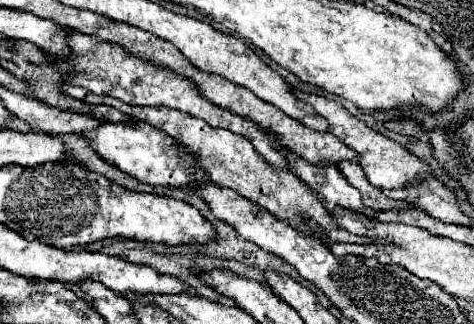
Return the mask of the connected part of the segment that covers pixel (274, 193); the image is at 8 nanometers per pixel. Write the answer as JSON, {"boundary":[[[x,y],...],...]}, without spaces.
{"boundary":[[[64,86],[62,92],[66,96],[72,96],[76,100],[86,102],[86,104],[112,106],[112,108],[120,110],[122,114],[130,116],[132,120],[142,120],[142,122],[162,130],[164,134],[174,138],[176,144],[184,148],[184,152],[188,152],[190,156],[196,158],[196,164],[206,172],[210,182],[214,182],[218,186],[224,186],[224,188],[232,188],[240,196],[244,196],[244,198],[252,200],[254,204],[266,208],[270,214],[278,216],[280,220],[288,220],[290,226],[300,228],[306,234],[312,234],[312,228],[304,222],[304,218],[298,212],[306,212],[308,218],[316,220],[320,224],[320,228],[328,234],[328,238],[334,240],[334,242],[356,242],[356,244],[370,244],[372,242],[372,240],[366,240],[366,238],[360,238],[360,236],[352,236],[350,232],[338,228],[338,224],[334,224],[334,218],[330,216],[330,212],[324,208],[322,198],[318,198],[310,188],[306,188],[306,184],[302,184],[292,172],[288,172],[284,168],[274,170],[274,166],[270,166],[264,160],[264,156],[260,156],[254,150],[252,142],[242,138],[242,136],[236,136],[236,134],[232,134],[228,130],[222,130],[222,128],[212,128],[204,120],[198,120],[190,114],[184,114],[184,112],[178,112],[178,110],[172,110],[172,108],[164,108],[164,106],[162,108],[128,106],[128,104],[122,104],[122,100],[114,100],[114,98],[108,98],[108,96],[96,96],[90,90],[80,88],[80,86]]]}

